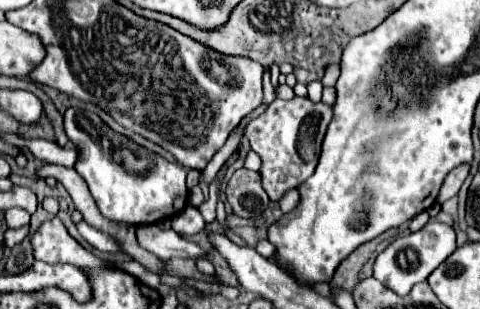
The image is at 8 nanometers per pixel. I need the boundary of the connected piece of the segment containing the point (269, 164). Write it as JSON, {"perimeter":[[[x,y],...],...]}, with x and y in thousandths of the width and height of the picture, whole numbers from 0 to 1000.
{"perimeter":[[[613,307],[604,327],[571,320],[554,366],[517,398],[508,437],[517,443],[521,476],[546,515],[546,599],[567,650],[579,650],[592,618],[621,605],[642,579],[642,566],[654,560],[667,502],[667,469],[688,385],[692,340],[679,340],[675,327],[654,333],[646,314]]]}

